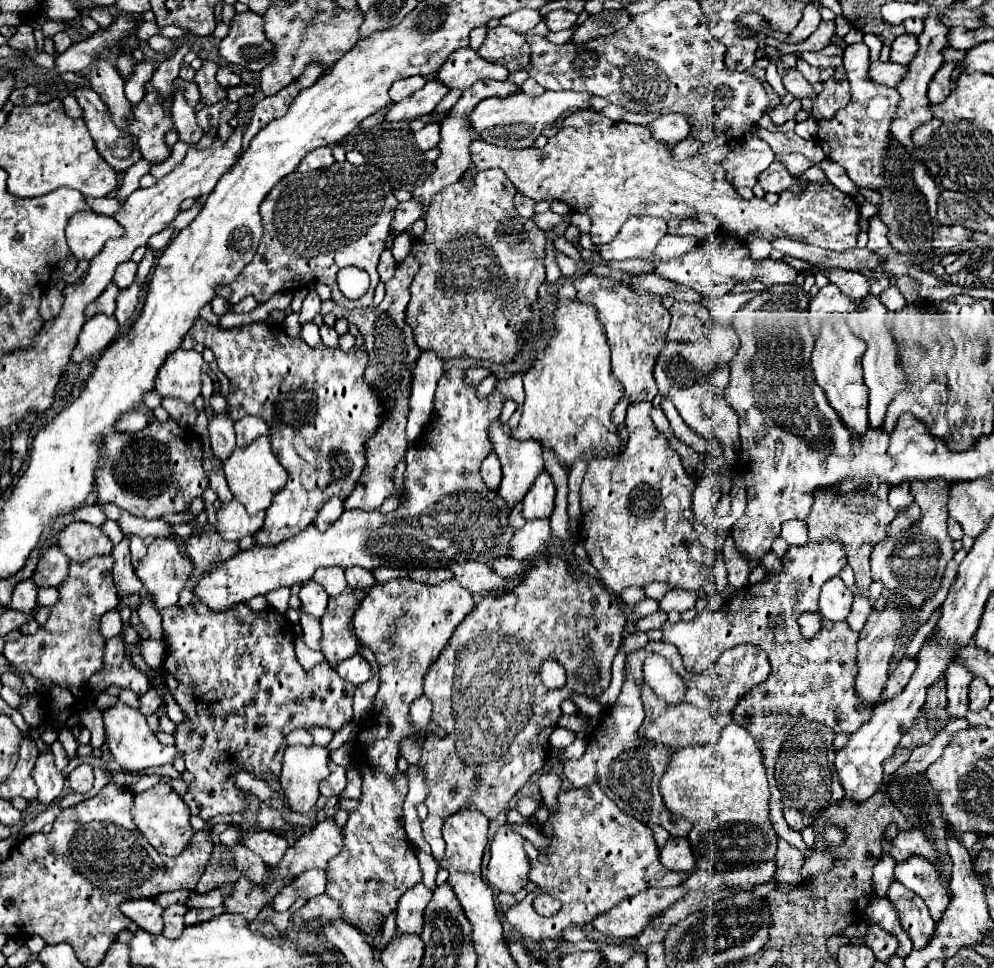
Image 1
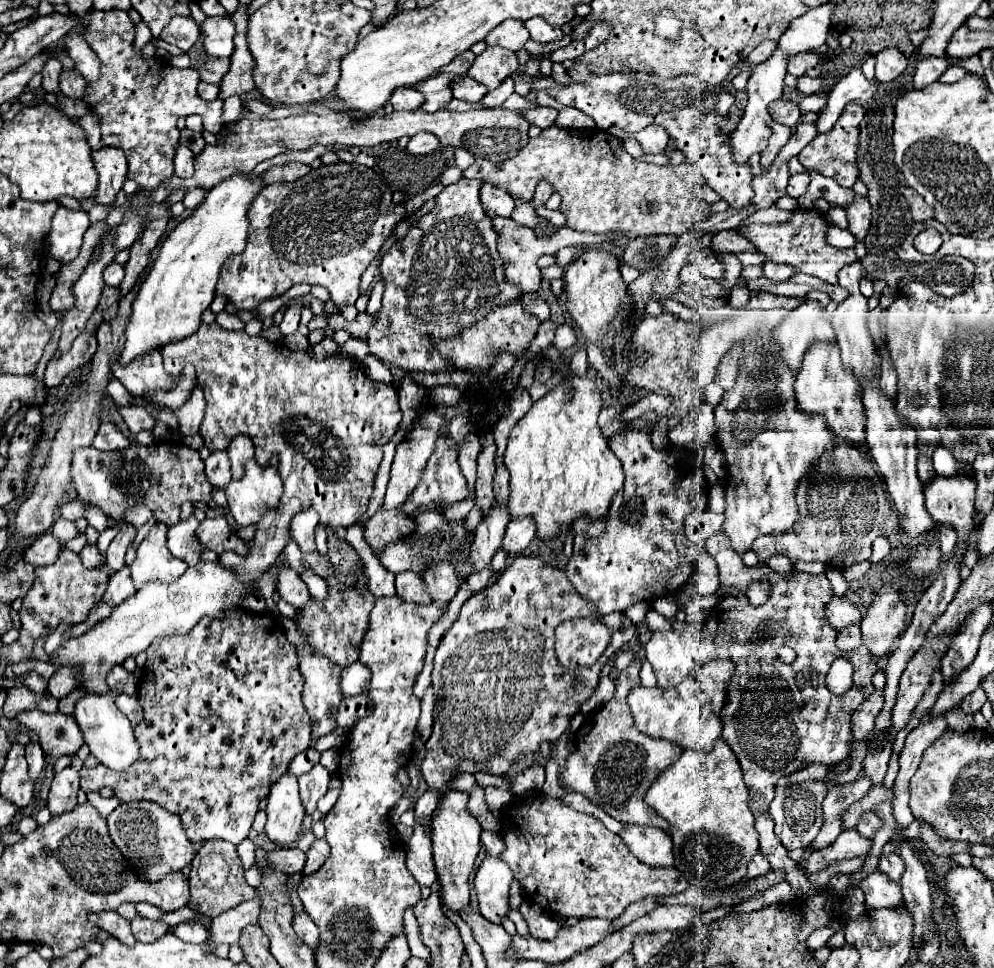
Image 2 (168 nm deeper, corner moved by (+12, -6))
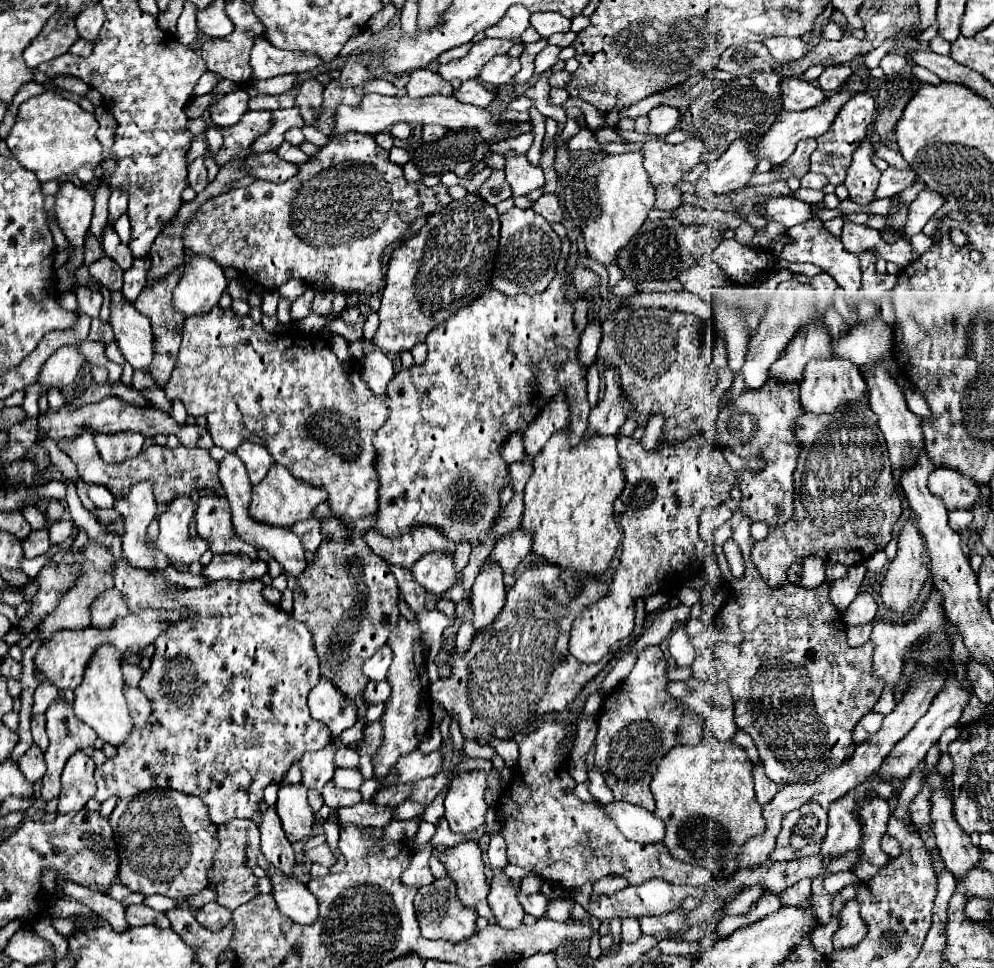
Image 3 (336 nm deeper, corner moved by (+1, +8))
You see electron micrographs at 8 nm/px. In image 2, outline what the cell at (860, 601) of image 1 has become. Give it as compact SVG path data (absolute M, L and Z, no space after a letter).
M850 625L850 627L842 629L842 631L838 633L836 645L838 645L842 651L848 651L848 649L856 649L856 647L860 647L860 645L862 645L860 625Z

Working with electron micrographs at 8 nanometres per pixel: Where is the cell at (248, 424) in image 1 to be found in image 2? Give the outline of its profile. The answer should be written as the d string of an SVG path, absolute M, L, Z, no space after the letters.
M236 437L228 447L228 455L232 461L234 479L242 479L244 477L244 465L254 457L252 441L248 441L248 437Z

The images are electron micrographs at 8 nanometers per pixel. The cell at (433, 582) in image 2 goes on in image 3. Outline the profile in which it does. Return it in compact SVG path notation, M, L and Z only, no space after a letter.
M427 553L411 567L411 571L415 581L435 595L449 591L457 581L453 553Z

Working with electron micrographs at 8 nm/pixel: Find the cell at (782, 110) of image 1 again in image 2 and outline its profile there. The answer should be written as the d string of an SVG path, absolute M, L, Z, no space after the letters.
M778 99L776 103L772 103L770 107L770 115L776 123L782 123L786 127L796 127L800 123L800 109L794 101L790 99Z

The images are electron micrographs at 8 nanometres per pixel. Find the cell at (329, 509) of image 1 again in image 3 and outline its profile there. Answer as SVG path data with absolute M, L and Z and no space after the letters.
M309 517L307 521L299 521L291 527L293 533L297 533L301 537L303 549L315 553L319 543L321 543L321 529L319 529L319 517Z

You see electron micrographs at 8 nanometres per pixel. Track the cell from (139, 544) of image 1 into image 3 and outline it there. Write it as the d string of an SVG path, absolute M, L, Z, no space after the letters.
M115 587L107 589L107 593L101 593L91 603L91 625L95 627L111 627L111 623L117 617L125 617L125 615L129 615L127 599Z

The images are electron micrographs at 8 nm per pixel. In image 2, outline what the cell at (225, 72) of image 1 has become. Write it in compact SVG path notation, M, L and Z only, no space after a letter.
M204 81L198 85L198 95L204 101L214 101L218 97L218 91L220 91L218 85L210 85L210 83L204 83Z

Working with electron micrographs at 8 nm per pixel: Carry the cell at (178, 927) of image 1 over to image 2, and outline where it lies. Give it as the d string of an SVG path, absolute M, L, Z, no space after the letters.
M134 917L130 921L130 927L132 927L134 939L142 943L152 943L168 933L168 925L164 925L162 921L150 921L144 917Z

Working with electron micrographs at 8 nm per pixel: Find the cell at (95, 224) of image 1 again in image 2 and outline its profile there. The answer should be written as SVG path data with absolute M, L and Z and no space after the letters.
M58 207L52 217L52 229L48 235L50 255L62 263L70 263L72 259L76 259L88 225L90 221L86 211Z

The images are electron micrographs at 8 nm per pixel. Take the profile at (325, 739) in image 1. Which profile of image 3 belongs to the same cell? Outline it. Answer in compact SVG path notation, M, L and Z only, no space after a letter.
M319 679L319 683L309 693L309 709L311 717L325 723L333 737L339 737L345 729L353 727L357 721L355 701L343 695L337 685L331 685L327 679Z

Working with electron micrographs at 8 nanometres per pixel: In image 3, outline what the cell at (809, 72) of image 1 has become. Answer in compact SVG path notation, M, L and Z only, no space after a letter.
M849 65L825 67L825 71L821 73L821 77L819 77L817 81L819 81L819 87L821 87L825 93L835 93L835 89L839 89L851 73L853 73L853 69L851 69Z

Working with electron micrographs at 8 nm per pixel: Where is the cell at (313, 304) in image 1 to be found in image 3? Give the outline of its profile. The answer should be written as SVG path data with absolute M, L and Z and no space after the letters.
M307 289L299 299L293 301L293 305L291 305L291 319L293 321L301 321L305 315L309 315L313 295L315 295L315 291L313 289Z

